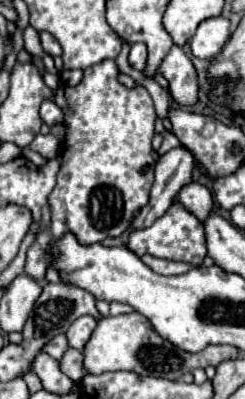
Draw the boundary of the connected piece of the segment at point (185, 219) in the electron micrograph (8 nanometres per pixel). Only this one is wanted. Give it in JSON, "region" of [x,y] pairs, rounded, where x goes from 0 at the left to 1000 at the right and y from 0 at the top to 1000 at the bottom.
{"region":[[[714,504],[698,514],[698,524],[624,554],[624,564],[592,569],[592,574],[551,574],[527,599],[518,599],[518,619],[559,639],[584,644],[592,634],[624,639],[624,644],[657,644],[657,649],[706,649],[706,654],[755,654],[788,669],[812,669],[845,639],[845,614],[837,614],[837,584],[829,584],[829,559],[771,534],[731,504]]]}

